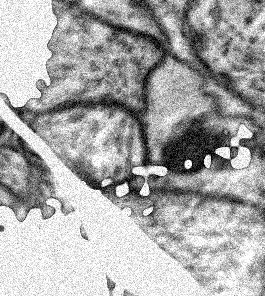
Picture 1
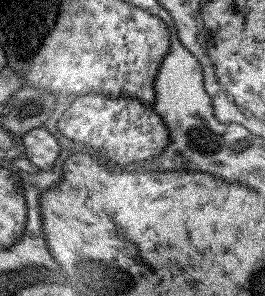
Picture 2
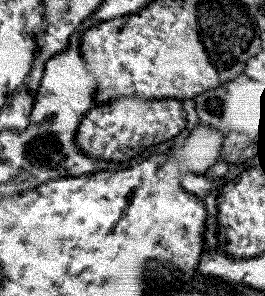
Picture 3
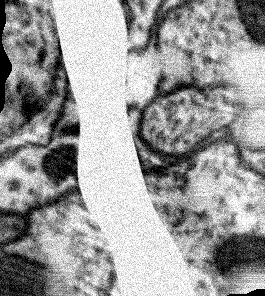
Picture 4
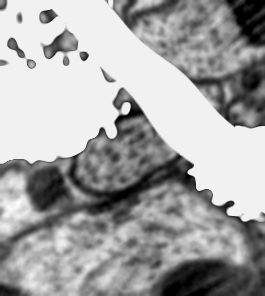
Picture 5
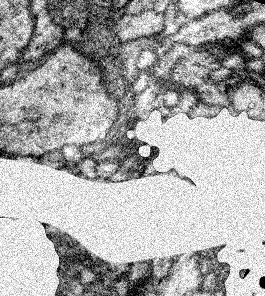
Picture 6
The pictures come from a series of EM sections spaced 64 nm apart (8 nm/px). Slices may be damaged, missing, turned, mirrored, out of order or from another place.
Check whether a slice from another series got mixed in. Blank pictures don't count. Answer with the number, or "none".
6

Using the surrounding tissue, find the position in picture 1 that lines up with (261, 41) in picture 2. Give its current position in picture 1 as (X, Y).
(246, 41)

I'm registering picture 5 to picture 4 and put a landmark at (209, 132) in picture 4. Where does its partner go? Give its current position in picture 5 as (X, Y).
(151, 169)

